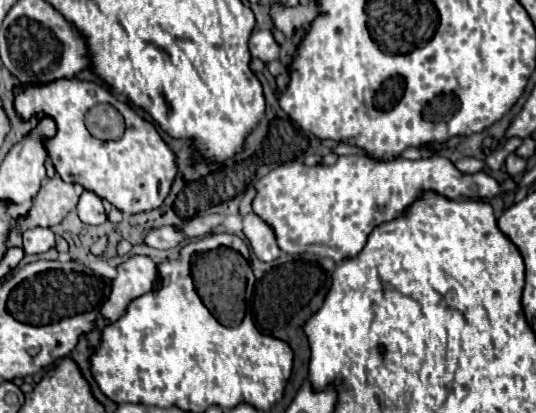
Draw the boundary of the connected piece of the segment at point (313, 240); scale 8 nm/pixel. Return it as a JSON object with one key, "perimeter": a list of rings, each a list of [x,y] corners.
{"perimeter":[[[340,156],[332,166],[306,166],[304,162],[294,160],[274,168],[254,184],[256,196],[252,200],[252,212],[274,230],[280,250],[288,254],[310,252],[340,262],[356,256],[364,248],[368,234],[378,224],[400,216],[422,190],[438,190],[438,194],[446,198],[492,198],[496,194],[514,191],[516,187],[513,178],[500,186],[484,172],[472,176],[462,174],[442,156],[418,160]]]}

